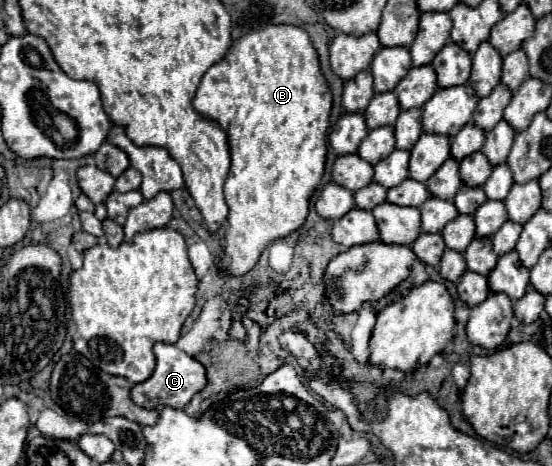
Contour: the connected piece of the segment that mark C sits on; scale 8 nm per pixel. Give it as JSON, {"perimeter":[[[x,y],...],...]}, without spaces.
{"perimeter":[[[156,342],[154,344],[154,354],[156,354],[156,370],[146,382],[136,384],[130,390],[132,400],[142,408],[156,408],[156,410],[164,408],[164,406],[184,408],[194,398],[194,394],[198,394],[208,384],[206,368],[196,358],[188,356],[186,352],[182,352],[174,344]]]}

